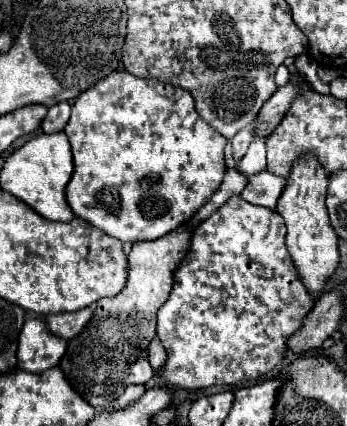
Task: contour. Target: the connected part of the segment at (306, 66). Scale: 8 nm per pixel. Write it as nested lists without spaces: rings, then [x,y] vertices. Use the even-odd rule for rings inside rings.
[[[308,53],[297,56],[295,66],[300,74],[305,75],[314,90],[323,95],[330,94],[329,85],[324,84],[317,75],[318,63]]]

